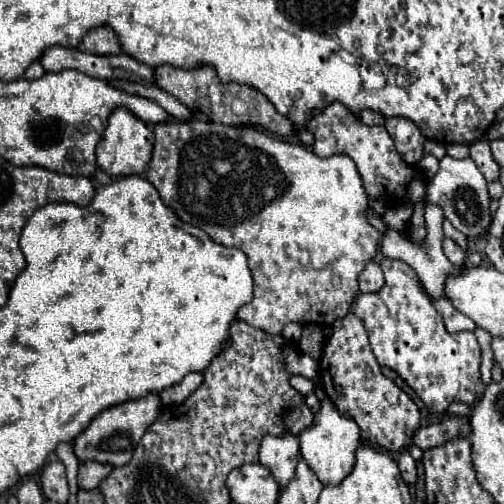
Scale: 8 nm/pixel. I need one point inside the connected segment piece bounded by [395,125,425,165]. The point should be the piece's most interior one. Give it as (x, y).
(412, 151)

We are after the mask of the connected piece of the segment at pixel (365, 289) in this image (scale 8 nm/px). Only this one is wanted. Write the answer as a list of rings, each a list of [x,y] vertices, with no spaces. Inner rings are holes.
[[[369,261],[367,267],[359,275],[361,293],[375,293],[375,291],[379,291],[383,287],[383,283],[385,283],[385,279],[383,279],[383,271],[381,271],[379,263]]]

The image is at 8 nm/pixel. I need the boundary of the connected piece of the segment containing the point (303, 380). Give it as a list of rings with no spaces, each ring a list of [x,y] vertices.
[[[301,375],[291,377],[291,385],[293,385],[299,393],[303,393],[303,395],[309,395],[309,393],[315,391],[315,383],[313,383],[311,379],[307,379],[307,377],[301,377]]]

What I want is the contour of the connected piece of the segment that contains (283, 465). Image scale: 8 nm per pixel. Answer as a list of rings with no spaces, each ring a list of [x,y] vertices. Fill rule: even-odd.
[[[285,433],[283,437],[267,435],[259,447],[259,461],[271,471],[283,489],[295,477],[295,467],[299,461],[299,439],[291,433]]]

